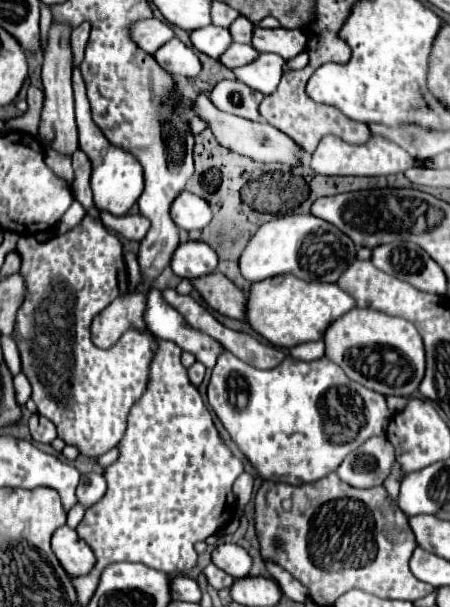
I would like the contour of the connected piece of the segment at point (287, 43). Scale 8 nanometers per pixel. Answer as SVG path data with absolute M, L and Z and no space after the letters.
M253 28L253 40L251 46L257 52L275 52L283 56L285 60L293 58L295 54L303 52L307 44L307 38L301 30L287 30L287 28Z

